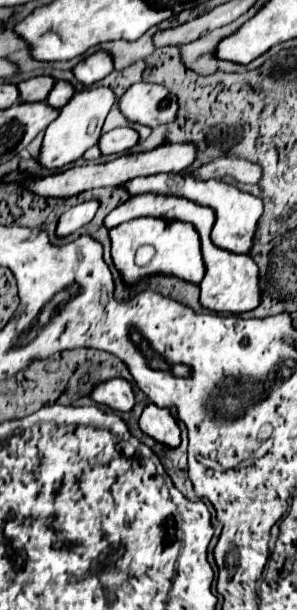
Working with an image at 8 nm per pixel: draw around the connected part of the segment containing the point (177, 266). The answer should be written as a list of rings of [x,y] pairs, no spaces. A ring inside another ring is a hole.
[[[137,218],[131,222],[125,222],[121,226],[115,226],[109,230],[111,236],[111,256],[115,262],[115,268],[123,276],[123,282],[127,286],[135,286],[147,276],[153,274],[165,274],[173,276],[191,284],[199,284],[205,276],[205,264],[201,256],[201,244],[199,244],[199,234],[191,224],[185,222],[165,222],[161,218]],[[151,244],[155,248],[155,258],[151,264],[139,268],[135,264],[135,252],[139,246]]]

